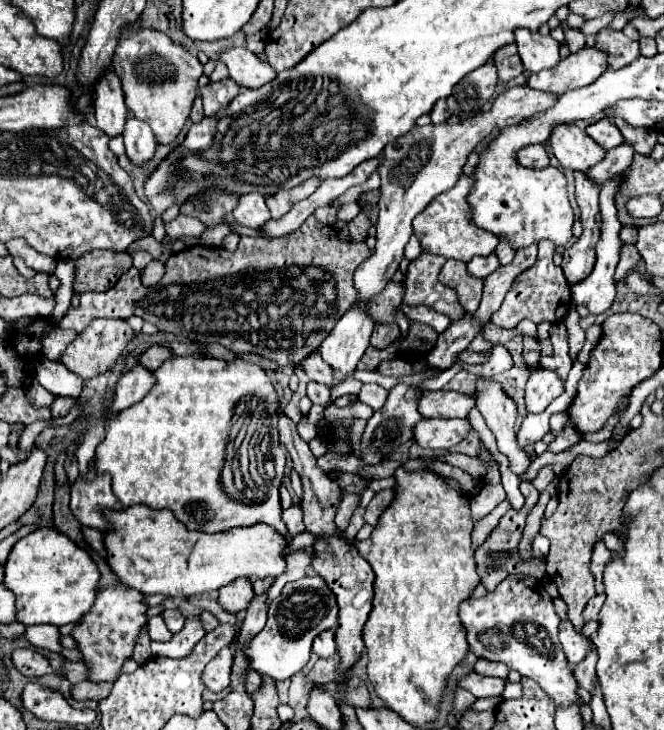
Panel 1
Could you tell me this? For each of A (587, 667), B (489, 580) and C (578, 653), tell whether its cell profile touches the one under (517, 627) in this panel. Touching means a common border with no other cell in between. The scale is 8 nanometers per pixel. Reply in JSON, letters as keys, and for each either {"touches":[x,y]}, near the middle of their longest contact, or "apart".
{"A":{"touches":[574,676]},"B":{"touches":[498,584]},"C":{"touches":[561,646]}}

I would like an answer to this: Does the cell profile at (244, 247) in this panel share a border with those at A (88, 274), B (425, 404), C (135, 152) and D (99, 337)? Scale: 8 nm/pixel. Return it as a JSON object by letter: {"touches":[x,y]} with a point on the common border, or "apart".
{"A":{"touches":[107,287]},"B":"apart","C":"apart","D":{"touches":[103,318]}}

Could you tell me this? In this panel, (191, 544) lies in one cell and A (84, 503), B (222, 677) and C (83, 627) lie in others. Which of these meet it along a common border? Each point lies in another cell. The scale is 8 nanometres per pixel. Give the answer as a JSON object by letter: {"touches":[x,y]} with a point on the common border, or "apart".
{"A":{"touches":[104,516]},"B":"apart","C":{"touches":[132,588]}}

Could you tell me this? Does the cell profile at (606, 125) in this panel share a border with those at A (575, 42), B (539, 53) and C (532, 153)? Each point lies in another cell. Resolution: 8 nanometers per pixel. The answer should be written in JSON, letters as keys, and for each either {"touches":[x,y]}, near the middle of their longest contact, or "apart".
{"A":"apart","B":"apart","C":"apart"}

